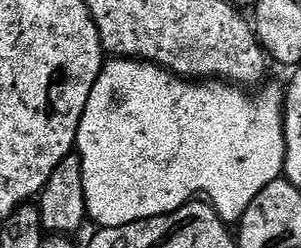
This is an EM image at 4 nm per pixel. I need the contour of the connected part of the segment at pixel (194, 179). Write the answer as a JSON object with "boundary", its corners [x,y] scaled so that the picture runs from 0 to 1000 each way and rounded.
{"boundary":[[[372,238],[372,242],[362,242],[362,246],[359,246],[359,250],[355,250],[355,258],[349,258],[349,266],[346,266],[346,274],[342,274],[342,278],[336,278],[336,286],[332,286],[332,298],[329,298],[329,302],[326,302],[326,319],[322,319],[322,323],[319,323],[319,331],[316,331],[316,335],[312,335],[312,351],[309,351],[309,355],[306,355],[306,363],[302,363],[302,367],[299,367],[299,399],[296,399],[296,403],[292,403],[292,411],[289,411],[289,415],[286,415],[286,431],[282,431],[282,435],[279,435],[279,444],[276,444],[276,448],[272,448],[272,480],[269,480],[269,484],[266,484],[266,508],[262,508],[262,512],[259,512],[259,528],[256,528],[256,532],[252,532],[252,577],[249,577],[249,589],[246,589],[246,617],[249,617],[249,629],[252,629],[252,633],[256,633],[256,637],[259,637],[259,645],[262,645],[262,653],[266,653],[266,722],[269,722],[269,738],[272,738],[272,770],[276,770],[276,774],[279,774],[279,855],[282,855],[282,863],[286,863],[286,875],[289,875],[289,887],[292,887],[292,891],[296,891],[296,895],[302,895],[302,891],[309,891],[309,899],[312,899],[312,903],[319,903],[319,915],[329,915],[329,919],[332,919],[332,923],[375,923],[375,919],[379,919],[379,915],[405,915],[405,911],[409,911],[409,907],[429,907],[429,903],[432,903],[432,899],[458,899],[458,895],[462,895],[462,891],[495,891],[495,883],[498,883],[498,879],[502,879],[502,875],[535,875],[535,871],[538,871],[538,867],[551,867],[551,863],[555,863],[555,859],[575,859],[575,855],[578,855],[578,851],[591,851],[591,847],[595,847],[595,843],[601,843],[601,839],[605,839],[605,831],[608,831],[608,827],[621,827],[621,823],[628,823],[628,815],[635,815],[635,810],[638,810],[638,806],[641,806],[641,802],[651,802],[651,798],[661,798],[661,794],[668,794],[668,798],[674,798],[674,806],[678,806],[678,810],[681,810],[681,815],[688,815],[688,823],[694,823],[694,827],[701,827],[701,831],[704,831],[704,843],[708,843],[708,851],[711,851],[711,855],[718,855],[718,859],[721,859],[721,863],[724,863],[724,871],[731,871],[731,887],[734,887],[734,891],[741,891],[741,895],[748,895],[748,899],[784,899],[784,895],[794,895],[794,887],[797,887],[797,871],[801,871],[801,867],[807,867],[807,859],[811,859],[811,855],[814,855],[814,851],[817,851],[817,835],[824,835],[824,831],[827,831],[827,827],[831,827],[831,819],[837,819],[837,815],[841,815],[841,810],[844,810],[844,802],[847,802],[847,798],[850,798],[850,790],[854,790],[854,786],[860,786],[860,782],[864,782],[864,778],[867,778],[867,774],[870,774],[870,766],[877,766],[877,758],[884,758],[884,754],[887,754],[887,746],[894,746],[894,742],[897,742],[897,738],[910,738],[910,734],[914,734],[914,730],[927,730],[927,726],[934,726],[934,714],[937,714],[937,702],[940,702],[940,690],[944,690],[944,593],[947,593],[947,577],[944,577],[944,516],[940,516],[940,492],[937,492],[937,391],[927,391],[927,383],[924,383],[924,379],[917,379],[917,375],[914,375],[914,367],[910,367],[910,363],[904,363],[904,359],[877,359],[877,363],[874,363],[874,359],[877,359],[877,355],[867,355],[867,359],[864,359],[864,363],[860,363],[860,367],[850,367],[850,371],[864,371],[864,367],[867,367],[867,375],[850,375],[850,379],[844,379],[844,383],[841,383],[841,391],[834,391],[834,383],[831,383],[831,379],[824,379],[824,375],[834,375],[834,371],[824,371],[824,367],[814,367],[814,363],[811,363],[811,359],[807,359],[807,355],[797,355],[797,351],[787,351],[787,347],[781,347],[781,343],[774,343],[774,339],[767,339],[767,335],[654,335],[654,331],[651,331],[651,327],[648,327],[648,323],[638,323],[638,319],[615,319],[615,315],[608,315],[608,310],[588,310],[588,306],[585,306],[585,298],[578,298],[578,294],[561,294],[561,290],[558,290],[558,282],[555,282],[555,278],[538,278],[538,274],[532,274],[532,266],[525,266],[525,262],[508,262],[508,258],[502,258],[502,254],[495,254],[495,250],[485,250],[485,246],[458,246],[458,242],[449,242],[449,238]]]}

